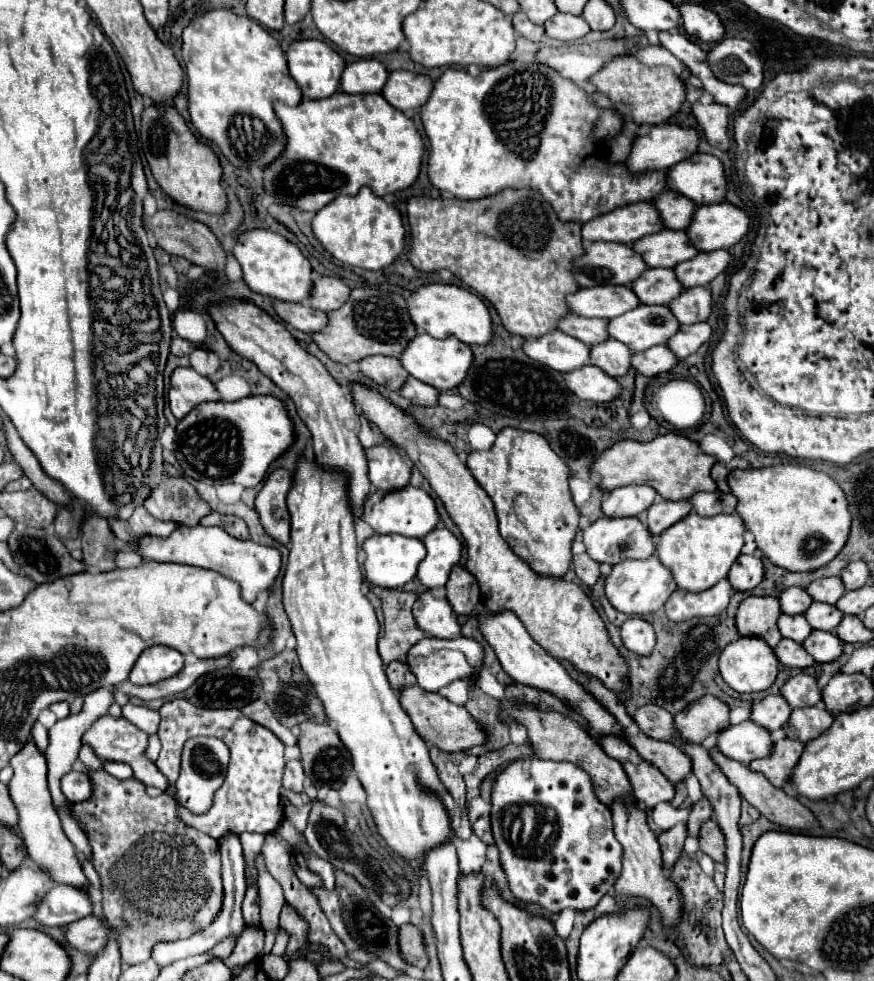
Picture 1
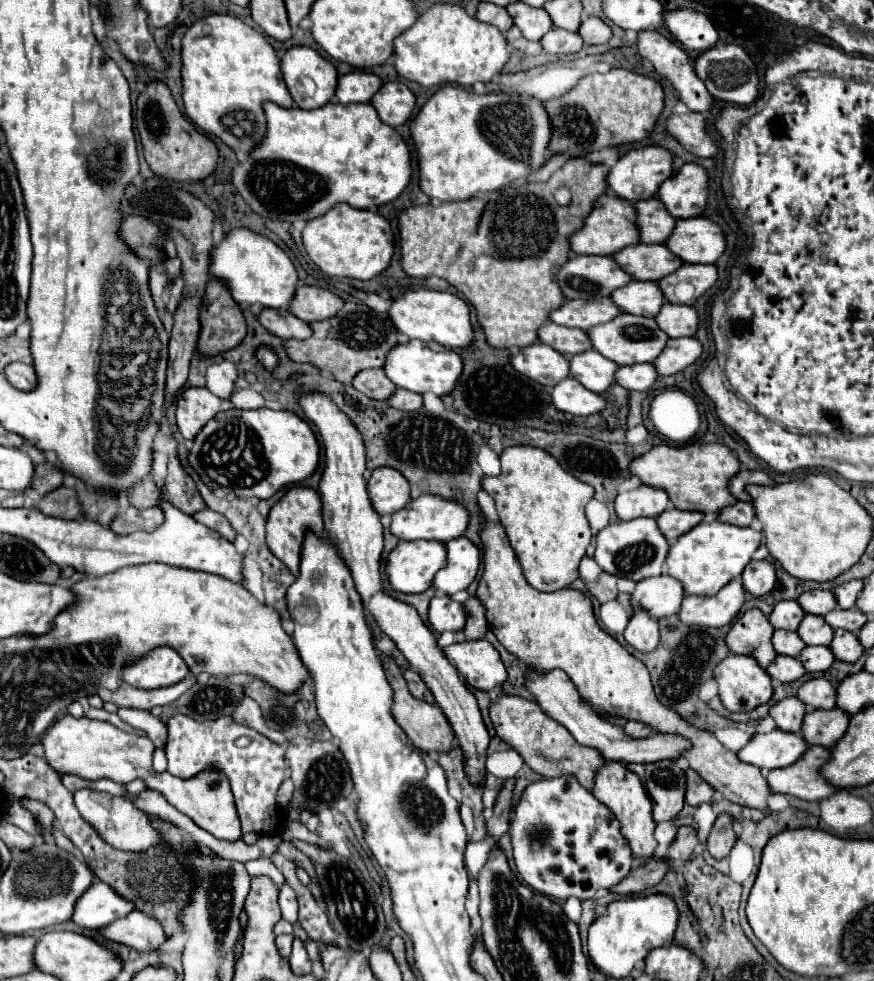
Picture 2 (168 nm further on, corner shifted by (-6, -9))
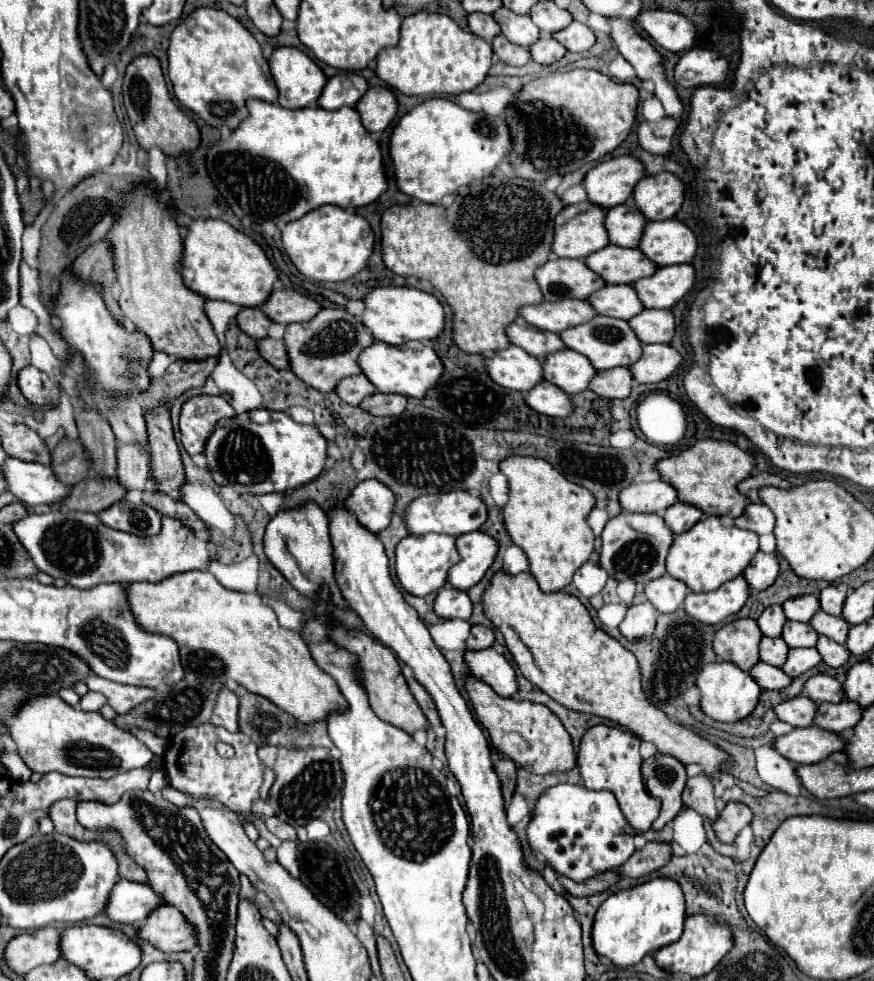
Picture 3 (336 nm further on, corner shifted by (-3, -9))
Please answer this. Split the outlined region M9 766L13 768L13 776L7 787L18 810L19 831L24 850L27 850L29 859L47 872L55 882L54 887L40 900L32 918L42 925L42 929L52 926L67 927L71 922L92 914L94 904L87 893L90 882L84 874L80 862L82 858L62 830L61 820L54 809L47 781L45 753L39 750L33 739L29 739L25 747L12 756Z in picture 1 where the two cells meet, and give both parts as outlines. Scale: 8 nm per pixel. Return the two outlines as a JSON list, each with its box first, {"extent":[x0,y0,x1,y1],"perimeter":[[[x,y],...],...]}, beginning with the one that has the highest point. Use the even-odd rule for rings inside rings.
[{"extent":[7,739,90,891],"perimeter":[[[29,739],[25,747],[12,756],[9,766],[13,768],[13,776],[7,783],[7,787],[18,810],[20,837],[24,850],[29,854],[29,859],[47,872],[55,885],[65,884],[88,891],[90,882],[84,874],[82,862],[80,862],[82,858],[62,830],[61,820],[54,809],[47,781],[45,753],[39,750],[33,739]]]},{"extent":[32,884,94,929],"perimeter":[[[58,884],[46,892],[32,918],[42,925],[42,929],[67,927],[71,922],[92,914],[92,910],[94,904],[85,889]]]}]

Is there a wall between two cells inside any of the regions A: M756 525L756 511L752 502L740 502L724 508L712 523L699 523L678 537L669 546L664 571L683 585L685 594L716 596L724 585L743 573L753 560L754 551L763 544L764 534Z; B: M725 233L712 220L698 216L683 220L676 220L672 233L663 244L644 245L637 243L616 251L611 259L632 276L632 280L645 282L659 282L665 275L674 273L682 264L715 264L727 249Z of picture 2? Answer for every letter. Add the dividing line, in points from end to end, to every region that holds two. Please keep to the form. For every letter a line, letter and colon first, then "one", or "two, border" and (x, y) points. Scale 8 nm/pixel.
A: two, border (717, 519), (738, 526), (753, 526)
B: two, border (662, 244), (673, 254), (683, 263)

